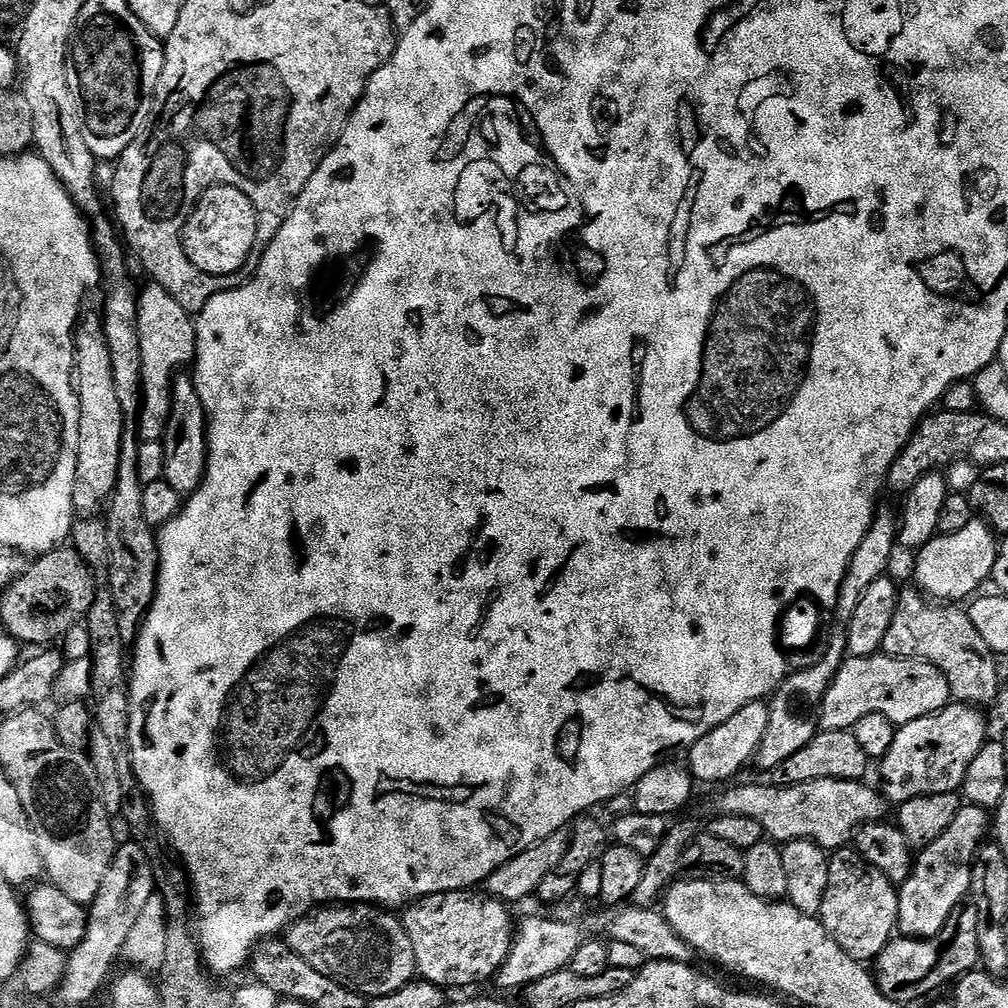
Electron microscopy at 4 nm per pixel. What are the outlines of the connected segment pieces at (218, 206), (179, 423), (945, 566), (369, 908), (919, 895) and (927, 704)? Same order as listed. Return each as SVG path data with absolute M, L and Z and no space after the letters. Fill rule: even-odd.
M217 184L204 192L183 232L184 252L194 266L208 276L233 276L255 251L257 210L250 198L229 184Z
M180 374L172 381L170 422L162 441L164 472L162 479L170 482L182 497L193 496L202 486L208 465L208 415L204 413L202 398L198 398L196 381L191 375Z
M974 518L970 526L958 530L958 534L937 535L915 553L915 587L936 602L964 602L960 600L967 596L975 597L981 591L979 588L991 581L997 551L997 533L993 532L983 519Z
M337 903L335 906L317 907L301 920L293 922L283 933L282 939L294 954L298 954L298 958L306 958L306 962L310 962L318 974L334 978L334 982L366 998L394 994L394 990L402 990L402 986L418 976L414 946L410 943L410 934L406 934L403 919L395 911L374 904Z
M965 803L942 838L934 838L934 842L926 845L915 857L912 877L898 888L898 932L901 937L928 940L949 927L952 911L972 891L972 864L989 836L989 809Z
M853 656L845 659L826 698L820 704L819 727L825 732L847 732L866 714L886 714L896 725L909 724L948 707L952 691L948 679L923 660L897 660L890 656Z

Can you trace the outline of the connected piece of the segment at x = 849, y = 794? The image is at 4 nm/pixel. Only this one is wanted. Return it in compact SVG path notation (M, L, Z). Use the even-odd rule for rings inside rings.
M815 780L771 788L768 784L744 784L720 796L716 812L721 816L750 818L762 826L765 837L776 842L809 840L825 850L845 847L855 837L860 825L880 822L890 805L879 791L858 780Z

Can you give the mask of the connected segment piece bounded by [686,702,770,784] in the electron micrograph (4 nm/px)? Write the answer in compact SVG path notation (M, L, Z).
M757 702L742 706L734 718L722 722L710 734L706 734L697 744L691 745L687 753L687 767L690 769L693 777L704 784L720 784L723 780L732 780L747 764L753 763L758 746L768 729L770 714L768 713L768 704Z

